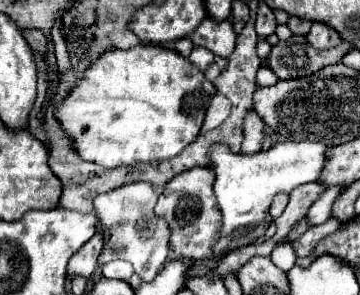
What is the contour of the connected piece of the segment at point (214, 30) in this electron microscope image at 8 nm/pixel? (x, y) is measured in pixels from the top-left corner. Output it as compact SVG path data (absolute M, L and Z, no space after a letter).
M208 17L190 35L190 39L194 45L206 47L214 55L220 55L220 57L228 57L236 47L236 31L232 27L232 19L216 21L216 19Z

